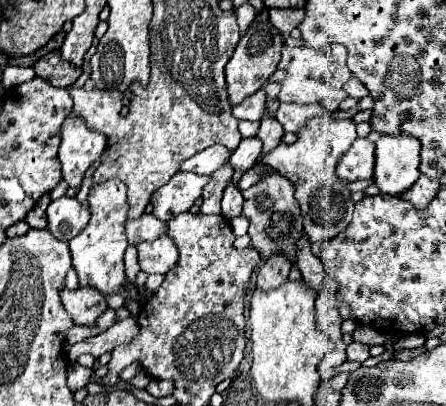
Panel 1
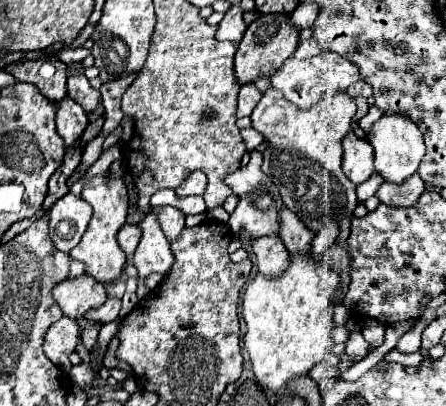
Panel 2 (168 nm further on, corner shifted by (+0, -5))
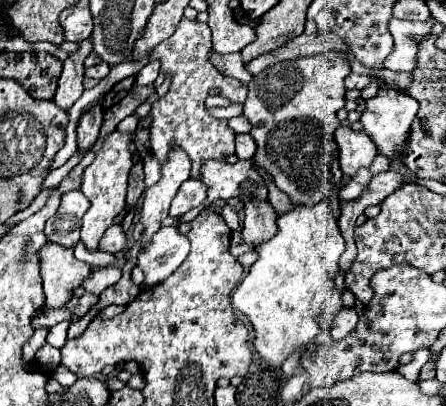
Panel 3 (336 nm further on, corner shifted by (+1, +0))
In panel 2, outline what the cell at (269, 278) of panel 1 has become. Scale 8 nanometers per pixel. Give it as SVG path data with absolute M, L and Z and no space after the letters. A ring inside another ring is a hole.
M262 236L250 240L252 252L258 258L258 270L264 276L280 276L288 268L290 256L284 248L280 236Z

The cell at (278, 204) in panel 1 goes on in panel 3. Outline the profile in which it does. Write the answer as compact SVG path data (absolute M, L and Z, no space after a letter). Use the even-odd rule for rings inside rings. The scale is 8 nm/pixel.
M207 161L201 169L201 181L207 183L207 199L203 201L201 207L196 207L188 211L177 223L175 227L179 227L181 223L190 223L199 213L201 209L205 209L205 205L209 205L218 199L261 199L267 201L267 183L261 177L261 173L255 169L253 161L239 161L235 165L231 163L223 163L223 161Z

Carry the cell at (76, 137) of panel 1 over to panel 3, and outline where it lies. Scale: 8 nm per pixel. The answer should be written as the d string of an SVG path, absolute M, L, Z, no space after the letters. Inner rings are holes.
M85 39L81 41L81 47L71 53L71 57L63 63L63 73L59 77L59 87L55 91L55 103L57 107L61 107L63 111L69 111L73 107L73 103L81 97L83 93L83 61L85 57L91 53L91 41Z

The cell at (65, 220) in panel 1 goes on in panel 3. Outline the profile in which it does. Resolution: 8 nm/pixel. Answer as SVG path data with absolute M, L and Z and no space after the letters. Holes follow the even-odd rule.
M73 189L61 197L61 205L57 213L45 223L45 235L51 243L59 243L63 247L75 247L79 241L81 219L89 209L89 199Z

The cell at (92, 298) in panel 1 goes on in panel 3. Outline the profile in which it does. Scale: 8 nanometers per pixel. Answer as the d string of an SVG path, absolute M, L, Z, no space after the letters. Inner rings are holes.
M47 243L47 247L41 251L43 293L49 309L61 309L89 275L91 265L75 259L73 249Z

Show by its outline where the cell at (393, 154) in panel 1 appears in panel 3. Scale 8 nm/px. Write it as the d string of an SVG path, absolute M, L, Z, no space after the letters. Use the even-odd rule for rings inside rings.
M385 85L377 93L377 97L367 101L367 111L361 115L361 125L363 125L363 131L369 135L369 139L377 145L377 151L387 159L397 161L405 155L405 151L399 153L399 147L407 147L411 125L415 121L417 111L419 111L419 103L413 97L401 93L397 85Z

